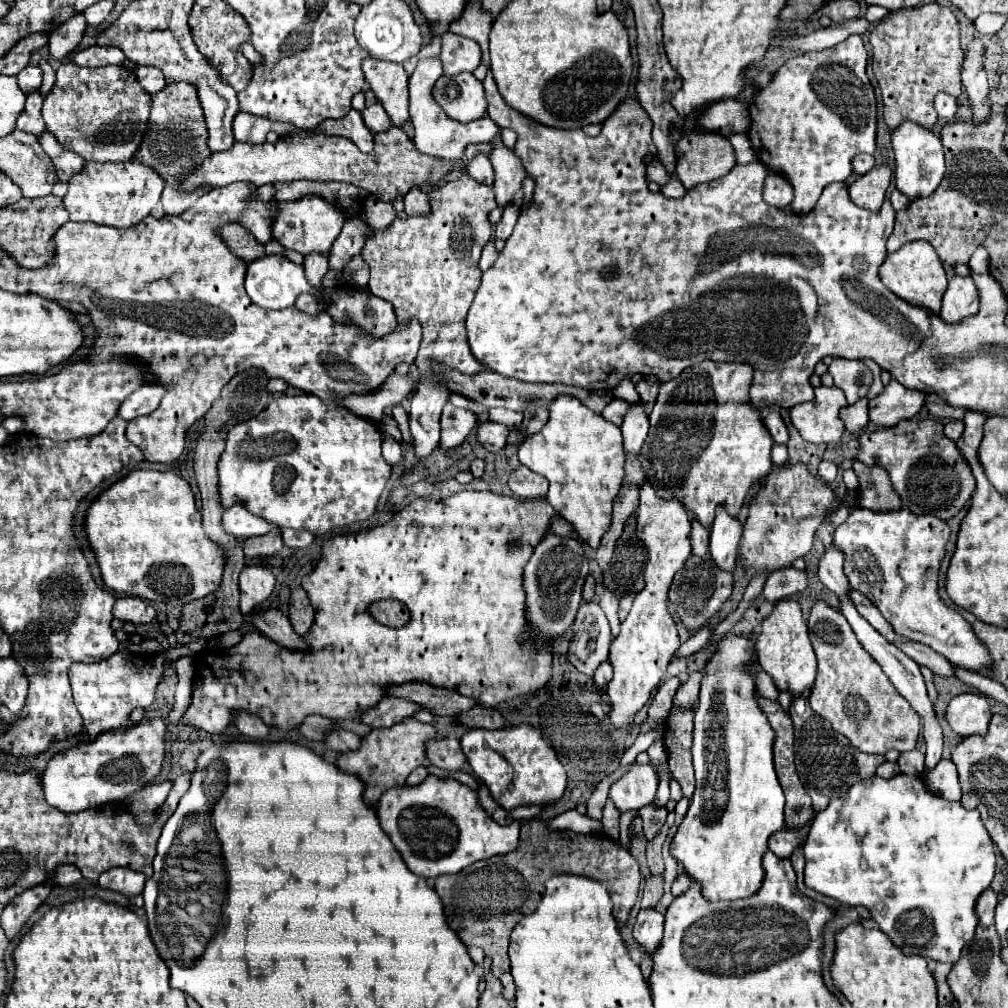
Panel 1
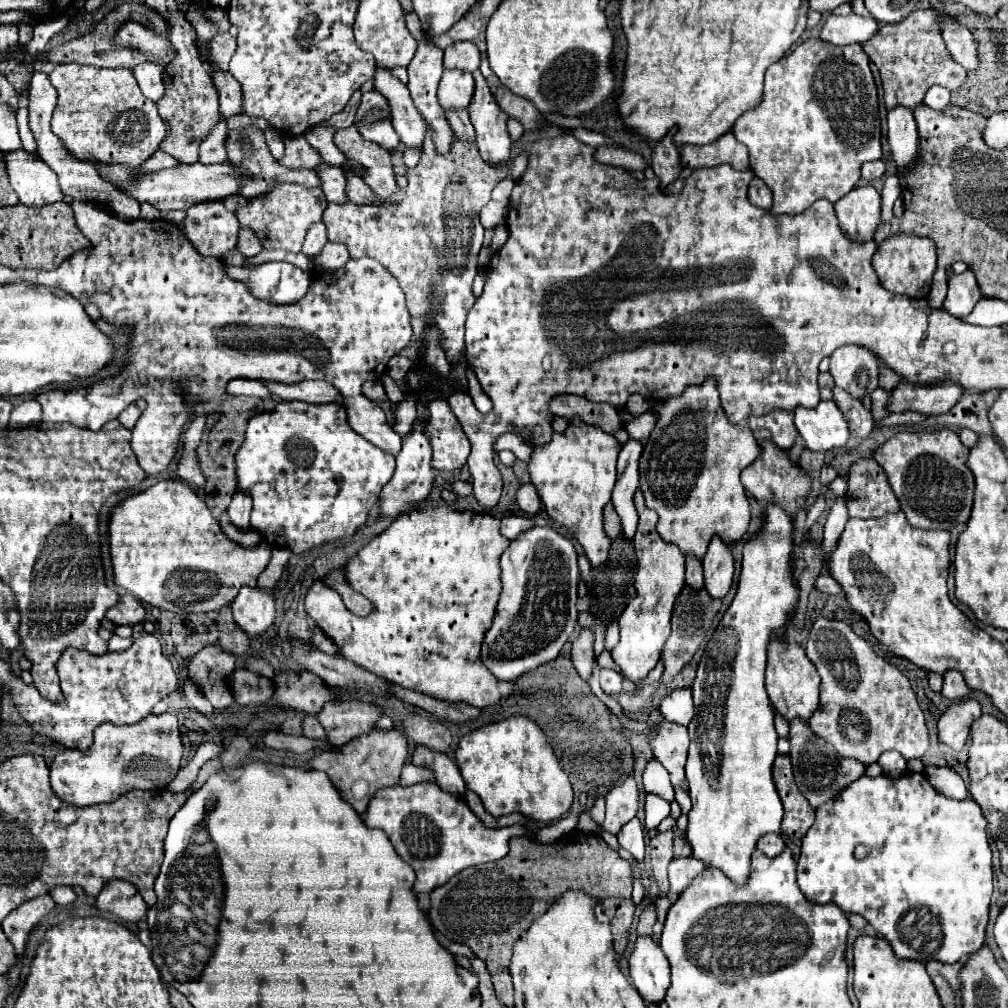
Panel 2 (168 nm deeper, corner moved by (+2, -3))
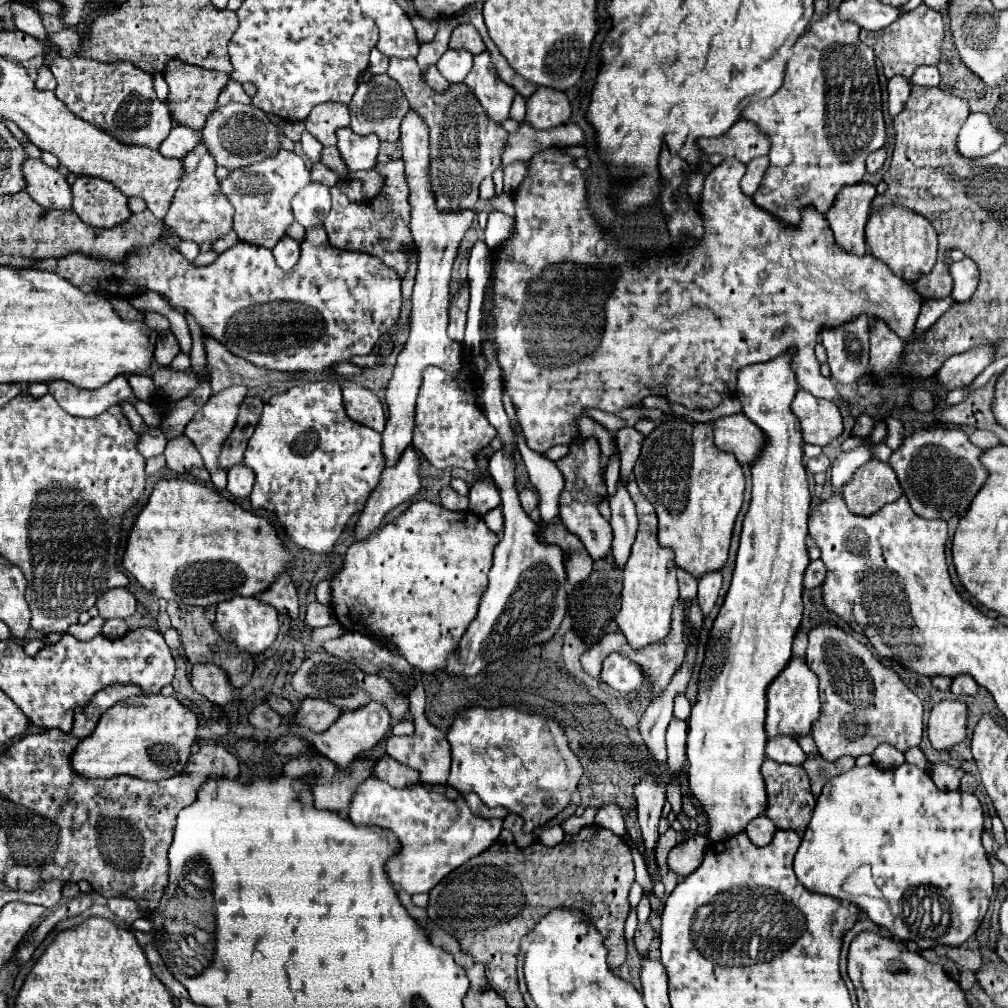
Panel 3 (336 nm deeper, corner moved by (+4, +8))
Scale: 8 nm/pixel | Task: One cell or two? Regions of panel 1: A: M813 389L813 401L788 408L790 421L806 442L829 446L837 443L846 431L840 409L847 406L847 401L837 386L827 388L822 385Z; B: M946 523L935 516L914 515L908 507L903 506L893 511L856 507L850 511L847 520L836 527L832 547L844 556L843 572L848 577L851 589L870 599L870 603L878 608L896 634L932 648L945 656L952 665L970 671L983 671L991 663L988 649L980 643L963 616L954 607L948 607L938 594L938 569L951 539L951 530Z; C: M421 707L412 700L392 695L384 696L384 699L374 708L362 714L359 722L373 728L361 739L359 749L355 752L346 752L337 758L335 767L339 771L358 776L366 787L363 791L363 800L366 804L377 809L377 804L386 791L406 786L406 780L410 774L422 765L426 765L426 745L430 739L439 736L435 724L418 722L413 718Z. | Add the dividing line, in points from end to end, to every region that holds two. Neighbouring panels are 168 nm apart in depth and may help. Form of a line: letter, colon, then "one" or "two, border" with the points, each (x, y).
A: one
B: one
C: two, border (412, 717), (401, 719), (388, 727), (375, 727), (373, 729)

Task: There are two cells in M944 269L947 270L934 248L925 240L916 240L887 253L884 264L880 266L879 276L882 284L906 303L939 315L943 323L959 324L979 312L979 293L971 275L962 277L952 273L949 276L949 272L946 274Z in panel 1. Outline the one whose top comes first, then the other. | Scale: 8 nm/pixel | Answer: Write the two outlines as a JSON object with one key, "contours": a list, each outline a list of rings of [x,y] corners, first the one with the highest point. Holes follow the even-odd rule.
{"contours":[[[[916,240],[887,253],[884,264],[880,266],[879,276],[882,284],[901,300],[939,315],[949,281],[949,272],[946,274],[944,269],[947,270],[934,248],[925,240]]],[[[950,274],[939,318],[946,324],[959,324],[979,312],[979,293],[971,275]]]]}

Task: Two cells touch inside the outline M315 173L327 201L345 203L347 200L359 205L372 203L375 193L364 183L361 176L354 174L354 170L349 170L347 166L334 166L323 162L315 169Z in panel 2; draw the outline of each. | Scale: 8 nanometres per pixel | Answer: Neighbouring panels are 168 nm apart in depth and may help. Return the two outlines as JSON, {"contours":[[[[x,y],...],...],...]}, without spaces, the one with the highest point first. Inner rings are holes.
{"contours":[[[[321,163],[315,169],[316,176],[319,177],[320,187],[326,200],[329,202],[345,203],[347,181],[344,176],[343,166],[334,166],[328,163]]],[[[343,165],[343,171],[347,181],[346,200],[359,205],[371,204],[375,193],[371,191],[368,184],[364,183],[361,176],[354,174],[354,170],[349,170],[345,165]]]]}

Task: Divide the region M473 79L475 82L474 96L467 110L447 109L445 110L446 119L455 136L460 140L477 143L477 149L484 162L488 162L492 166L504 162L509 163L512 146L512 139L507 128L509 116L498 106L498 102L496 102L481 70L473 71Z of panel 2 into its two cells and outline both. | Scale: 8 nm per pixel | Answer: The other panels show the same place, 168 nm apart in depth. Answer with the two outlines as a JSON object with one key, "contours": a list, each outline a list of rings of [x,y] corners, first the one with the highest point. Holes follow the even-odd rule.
{"contours":[[[[481,70],[473,71],[474,96],[468,113],[475,129],[475,143],[484,162],[495,166],[509,163],[512,139],[508,133],[508,114],[498,106]]],[[[445,110],[446,119],[460,140],[467,140],[469,142],[475,142],[475,129],[470,121],[468,110]]]]}

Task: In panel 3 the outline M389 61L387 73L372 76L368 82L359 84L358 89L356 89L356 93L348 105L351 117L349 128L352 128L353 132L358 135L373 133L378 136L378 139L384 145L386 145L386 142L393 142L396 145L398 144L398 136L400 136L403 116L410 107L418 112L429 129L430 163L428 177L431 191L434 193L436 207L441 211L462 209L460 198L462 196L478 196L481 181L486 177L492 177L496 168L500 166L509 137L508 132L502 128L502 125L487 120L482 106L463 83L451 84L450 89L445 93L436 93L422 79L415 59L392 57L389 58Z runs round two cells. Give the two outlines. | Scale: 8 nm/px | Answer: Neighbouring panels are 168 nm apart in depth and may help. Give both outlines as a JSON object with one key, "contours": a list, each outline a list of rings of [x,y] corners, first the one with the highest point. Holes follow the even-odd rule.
{"contours":[[[[389,58],[388,76],[400,86],[410,107],[422,116],[429,129],[429,184],[437,209],[458,210],[462,196],[478,196],[479,184],[492,177],[500,166],[508,132],[487,120],[482,106],[467,86],[451,84],[445,93],[436,93],[422,79],[415,59]]],[[[387,73],[375,75],[368,82],[359,84],[348,105],[351,117],[349,128],[358,135],[373,133],[384,145],[386,142],[396,145],[400,136],[401,120],[409,108],[410,104],[397,82],[391,80]]]]}

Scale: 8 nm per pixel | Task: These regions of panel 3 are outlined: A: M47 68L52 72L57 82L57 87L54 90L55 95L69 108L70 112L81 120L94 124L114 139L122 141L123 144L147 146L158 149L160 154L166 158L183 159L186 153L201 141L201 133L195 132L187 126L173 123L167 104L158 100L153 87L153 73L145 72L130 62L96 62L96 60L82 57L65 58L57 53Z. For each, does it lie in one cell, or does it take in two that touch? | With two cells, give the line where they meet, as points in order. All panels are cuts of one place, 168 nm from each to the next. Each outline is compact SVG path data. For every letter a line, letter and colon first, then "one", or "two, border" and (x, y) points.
A: two, border (174, 124), (167, 136), (158, 148)

